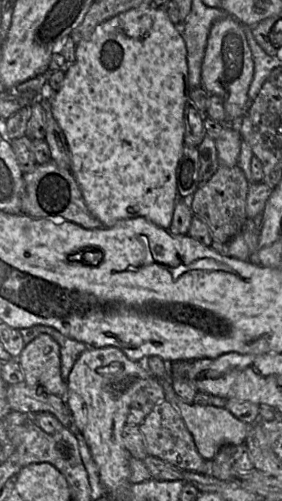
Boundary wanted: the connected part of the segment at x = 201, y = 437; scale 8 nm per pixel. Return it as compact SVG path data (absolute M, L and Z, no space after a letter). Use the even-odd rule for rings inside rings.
M149 356L146 359L147 369L163 386L165 400L172 404L180 413L188 431L193 436L196 448L201 457L205 460L212 460L222 446L243 444L246 439L248 424L245 424L236 418L224 407L216 407L213 405L195 405L193 403L187 404L182 401L173 389L168 363L172 362L166 362L158 356Z

